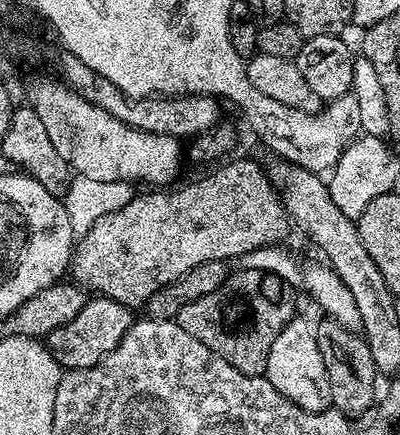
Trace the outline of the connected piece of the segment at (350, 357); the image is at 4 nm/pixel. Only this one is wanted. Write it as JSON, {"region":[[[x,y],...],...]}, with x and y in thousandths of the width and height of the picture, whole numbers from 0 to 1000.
{"region":[[[808,731],[805,745],[793,745],[790,768],[800,793],[800,821],[810,821],[810,857],[820,857],[820,894],[825,897],[828,929],[868,959],[905,954],[935,926],[935,887],[950,874],[950,855],[940,830],[930,830],[930,802],[920,802],[915,782],[895,761],[873,761],[838,733]]]}

